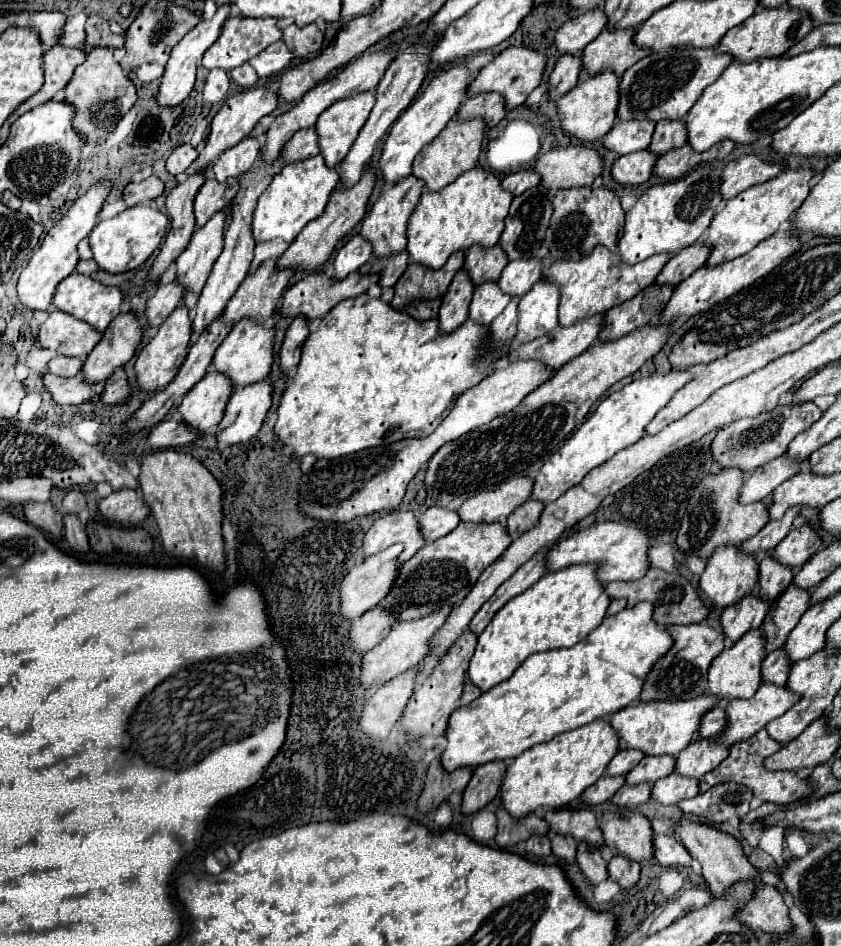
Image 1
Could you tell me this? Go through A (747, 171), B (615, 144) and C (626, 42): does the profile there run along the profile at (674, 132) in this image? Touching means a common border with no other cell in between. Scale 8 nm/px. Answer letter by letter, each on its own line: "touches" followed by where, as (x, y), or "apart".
A: apart
B: touches (652, 134)
C: apart

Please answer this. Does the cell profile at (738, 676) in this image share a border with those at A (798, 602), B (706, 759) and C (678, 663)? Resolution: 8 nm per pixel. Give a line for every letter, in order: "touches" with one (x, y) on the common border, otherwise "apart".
A: touches (763, 640)
B: apart
C: touches (710, 666)

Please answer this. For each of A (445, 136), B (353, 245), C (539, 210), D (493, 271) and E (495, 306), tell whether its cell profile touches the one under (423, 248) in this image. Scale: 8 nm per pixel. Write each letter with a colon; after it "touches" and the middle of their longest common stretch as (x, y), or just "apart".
A: touches (451, 181)
B: apart
C: touches (505, 219)
D: touches (482, 245)
E: apart

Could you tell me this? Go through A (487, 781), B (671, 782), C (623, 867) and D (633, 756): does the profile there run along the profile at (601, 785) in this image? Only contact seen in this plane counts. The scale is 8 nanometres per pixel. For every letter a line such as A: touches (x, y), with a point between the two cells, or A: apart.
A: apart
B: apart
C: apart
D: touches (614, 775)

